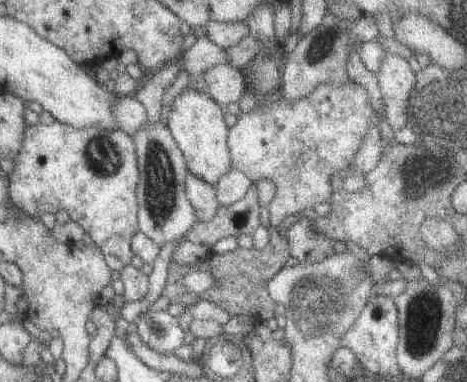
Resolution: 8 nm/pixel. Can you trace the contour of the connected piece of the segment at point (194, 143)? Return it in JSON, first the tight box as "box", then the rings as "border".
{"box":[166,85,230,185],"border":[[[188,85],[172,99],[166,115],[166,127],[176,141],[188,171],[210,185],[214,185],[224,173],[230,171],[230,153],[226,147],[228,127],[224,125],[224,113],[224,107],[220,107],[212,97]]]}

